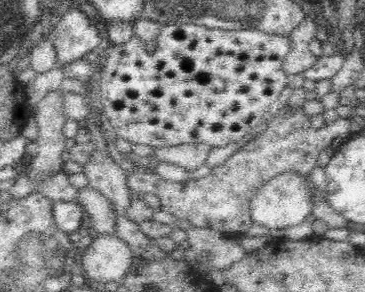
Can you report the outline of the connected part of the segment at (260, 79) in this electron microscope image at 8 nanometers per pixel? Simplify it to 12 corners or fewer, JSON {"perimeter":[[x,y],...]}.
{"perimeter":[[163,24],[113,44],[113,138],[239,142],[291,40]]}

